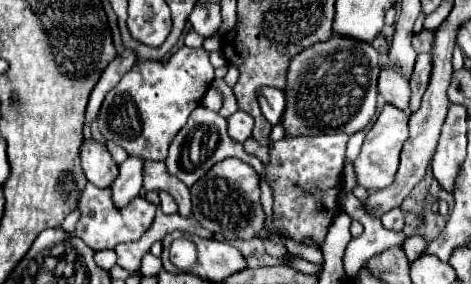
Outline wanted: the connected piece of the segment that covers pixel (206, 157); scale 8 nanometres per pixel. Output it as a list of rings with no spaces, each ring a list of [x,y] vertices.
[[[202,105],[196,107],[192,111],[186,127],[182,127],[182,131],[178,131],[178,135],[174,137],[174,143],[170,145],[170,151],[168,151],[168,157],[166,157],[166,167],[168,167],[170,175],[176,175],[180,181],[184,181],[184,185],[192,187],[212,165],[220,163],[226,157],[238,157],[238,159],[242,159],[242,161],[246,161],[248,165],[254,167],[254,171],[258,173],[260,179],[260,202],[264,213],[266,213],[266,225],[264,225],[264,229],[268,233],[276,233],[276,235],[280,235],[284,239],[290,239],[288,235],[282,235],[282,231],[274,231],[274,227],[272,227],[272,219],[274,219],[273,192],[266,178],[264,163],[258,157],[248,155],[238,141],[234,141],[234,139],[228,137],[228,133],[226,133],[226,119],[220,113],[214,113],[214,111],[210,111],[210,109],[202,107]]]

